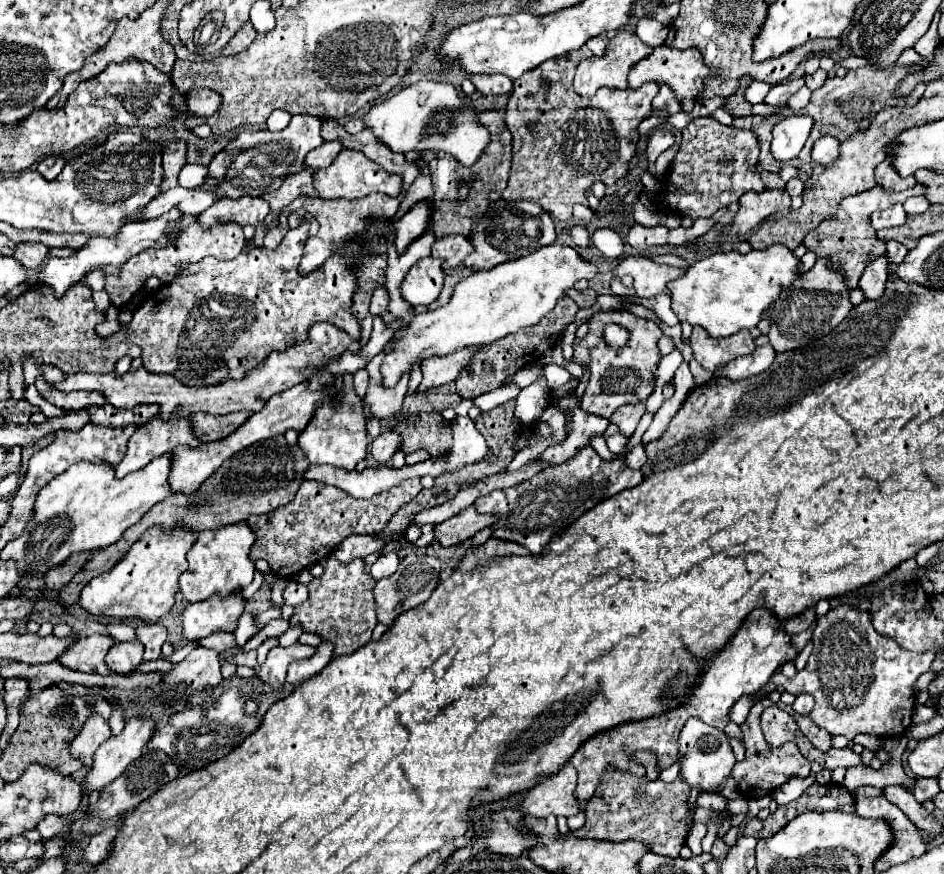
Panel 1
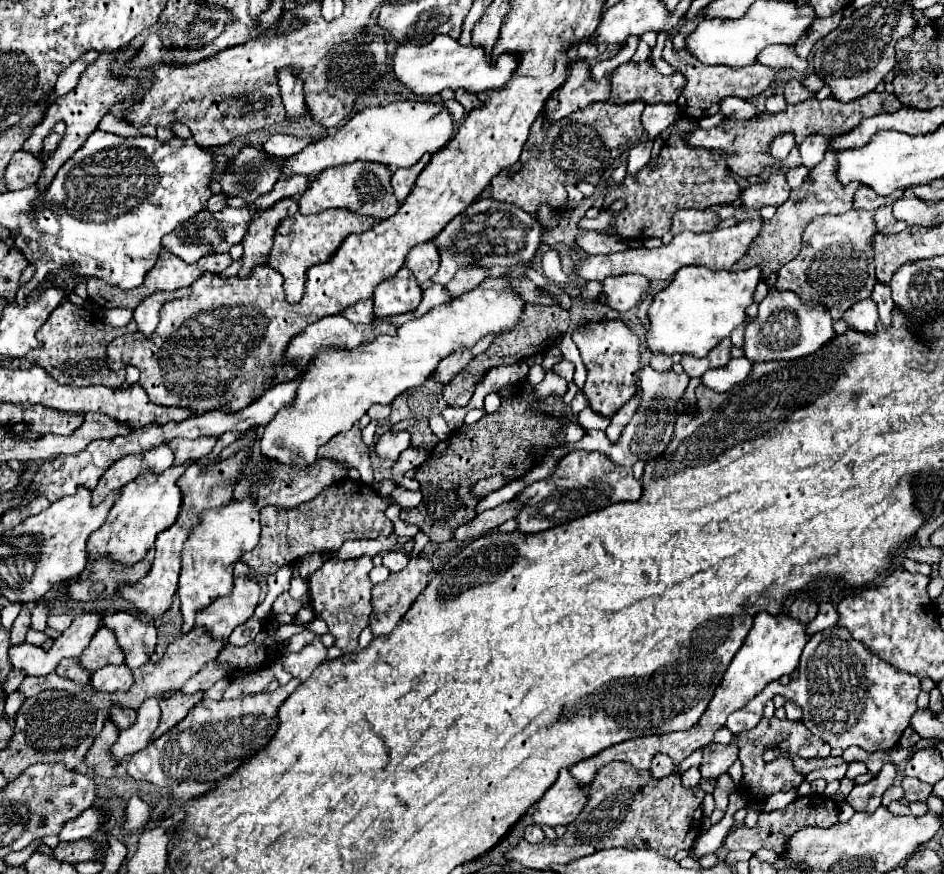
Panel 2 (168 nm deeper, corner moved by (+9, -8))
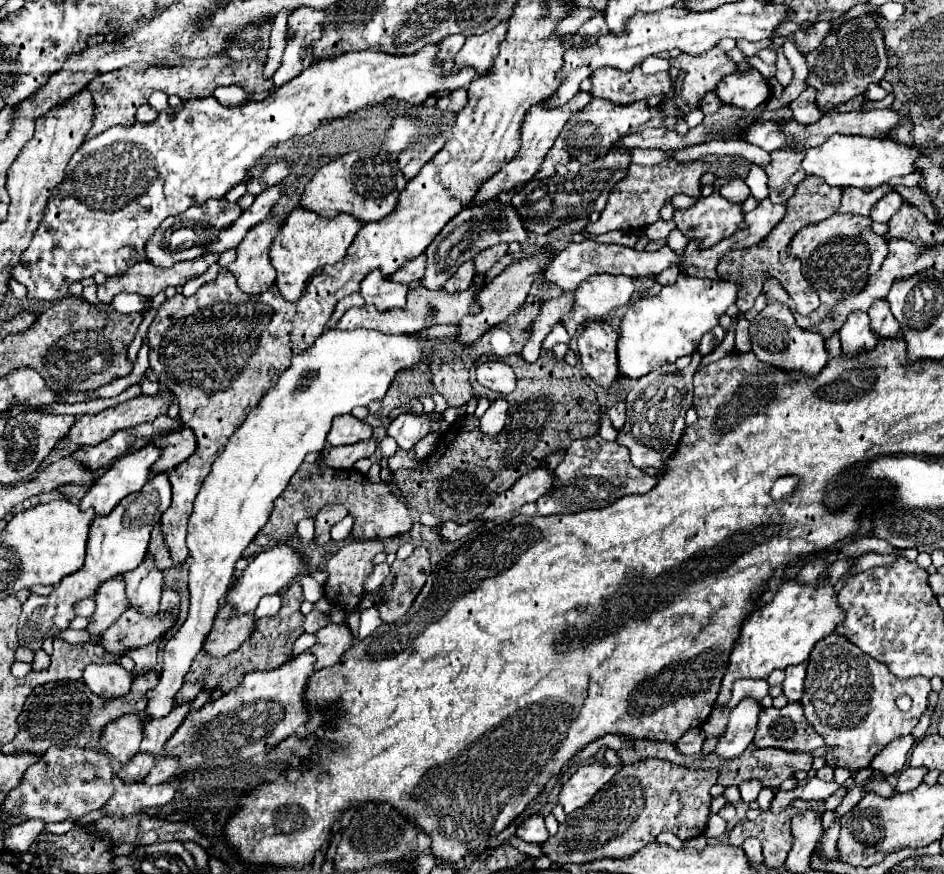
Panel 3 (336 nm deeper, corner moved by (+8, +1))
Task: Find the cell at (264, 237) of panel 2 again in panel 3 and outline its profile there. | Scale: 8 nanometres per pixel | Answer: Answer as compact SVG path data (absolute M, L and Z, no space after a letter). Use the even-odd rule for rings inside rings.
M267 218L251 228L237 246L237 258L227 266L227 270L235 276L241 292L261 294L275 284L275 268L267 252L279 228L279 220Z

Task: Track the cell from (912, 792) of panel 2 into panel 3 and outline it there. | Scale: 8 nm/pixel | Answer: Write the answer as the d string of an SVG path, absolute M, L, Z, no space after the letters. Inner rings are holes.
M907 768L901 772L895 790L897 792L907 792L907 788L917 788L923 782L923 776L927 774L925 768Z

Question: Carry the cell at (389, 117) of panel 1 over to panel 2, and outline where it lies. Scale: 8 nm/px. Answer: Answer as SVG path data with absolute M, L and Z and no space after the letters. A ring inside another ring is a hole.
M406 99L406 101L388 103L384 107L368 107L368 109L358 111L356 115L352 115L352 119L344 127L340 127L334 135L328 135L328 137L320 139L318 143L312 143L306 149L302 149L298 155L288 157L286 161L290 161L290 165L286 165L286 173L282 173L282 177L294 175L294 173L300 173L300 175L318 175L320 171L324 171L328 167L348 165L348 163L352 163L356 159L384 163L384 165L394 167L394 169L398 169L398 167L410 167L424 153L436 153L436 151L440 151L452 137L454 137L454 127L452 127L450 111L444 105L440 105L440 103Z

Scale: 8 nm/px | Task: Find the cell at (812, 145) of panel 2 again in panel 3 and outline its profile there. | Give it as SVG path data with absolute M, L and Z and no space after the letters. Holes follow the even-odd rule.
M807 88L801 92L798 98L791 102L790 107L793 110L793 118L801 124L813 124L823 116L815 104L815 90L813 88Z

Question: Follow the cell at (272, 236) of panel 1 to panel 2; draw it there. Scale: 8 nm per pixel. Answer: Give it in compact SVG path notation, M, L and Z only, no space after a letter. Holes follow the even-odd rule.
M326 209L326 211L314 213L314 215L302 215L298 211L292 217L286 217L276 227L274 245L268 253L268 265L272 269L276 269L278 273L282 273L282 277L284 277L286 299L290 303L298 303L304 293L306 271L310 269L310 265L326 261L334 253L334 249L338 249L338 245L342 243L342 239L348 233L362 233L362 231L370 229L374 223L376 223L374 217L352 213L346 209Z

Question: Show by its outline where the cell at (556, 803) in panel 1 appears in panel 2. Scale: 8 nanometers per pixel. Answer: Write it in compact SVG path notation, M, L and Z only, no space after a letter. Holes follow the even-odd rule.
M562 769L558 781L536 803L532 819L536 825L548 825L548 827L570 825L582 811L586 797L588 795L582 791L578 781L570 777L568 769Z

